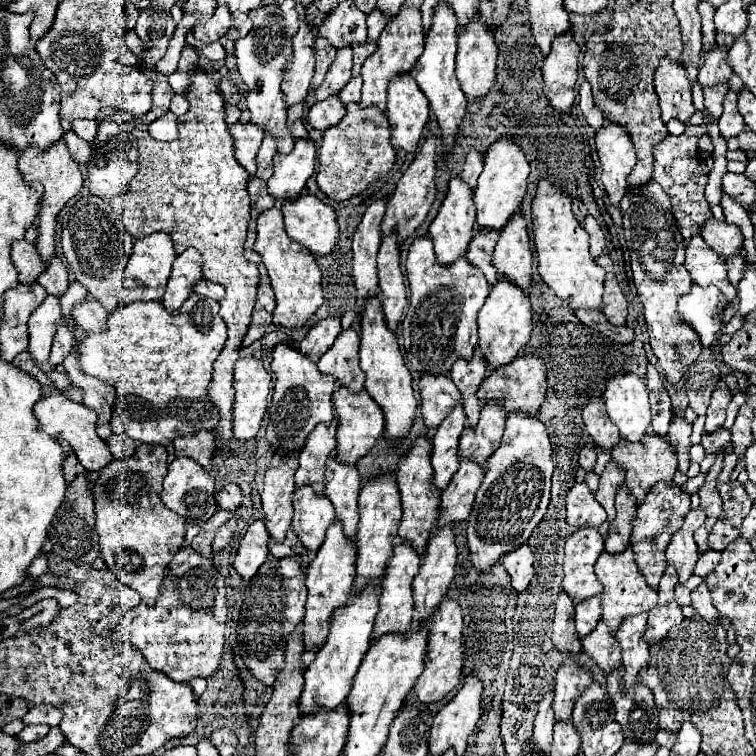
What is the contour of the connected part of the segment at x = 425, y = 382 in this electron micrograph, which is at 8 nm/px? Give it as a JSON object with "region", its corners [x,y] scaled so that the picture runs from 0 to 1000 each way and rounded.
{"region":[[[560,495],[554,503],[557,516],[557,548],[562,553],[562,563],[575,569],[599,537],[610,532],[610,519],[594,497],[573,497]]]}

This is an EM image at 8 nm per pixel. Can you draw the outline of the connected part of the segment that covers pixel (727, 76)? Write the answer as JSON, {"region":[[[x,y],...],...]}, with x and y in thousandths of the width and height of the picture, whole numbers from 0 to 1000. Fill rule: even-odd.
{"region":[[[946,61],[933,79],[933,87],[925,90],[925,111],[930,116],[943,116],[948,111],[967,108],[967,101],[970,101],[970,93],[962,85],[962,69]]]}

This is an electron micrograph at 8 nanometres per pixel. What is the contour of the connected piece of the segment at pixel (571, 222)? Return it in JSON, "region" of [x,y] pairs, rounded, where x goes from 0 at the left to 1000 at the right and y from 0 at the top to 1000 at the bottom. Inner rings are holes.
{"region":[[[724,238],[713,241],[705,265],[705,317],[710,331],[710,357],[716,370],[755,407],[795,410],[798,407],[798,370],[800,357],[787,349],[779,336],[779,312],[766,299],[755,280],[755,265],[745,259]]]}

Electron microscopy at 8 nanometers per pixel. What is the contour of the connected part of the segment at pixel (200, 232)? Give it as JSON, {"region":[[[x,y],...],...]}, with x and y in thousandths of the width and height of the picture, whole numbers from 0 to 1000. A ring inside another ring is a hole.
{"region":[[[269,93],[253,98],[247,132],[253,143],[234,156],[234,185],[208,188],[194,172],[184,167],[176,169],[176,180],[184,190],[184,228],[173,238],[173,251],[147,265],[147,275],[163,288],[163,296],[176,315],[218,307],[226,312],[231,333],[261,328],[269,344],[269,365],[295,376],[300,384],[298,394],[290,397],[290,415],[300,429],[303,444],[284,476],[282,503],[276,508],[276,526],[290,542],[290,561],[282,569],[282,577],[287,593],[292,593],[292,587],[303,587],[308,579],[308,484],[316,474],[313,466],[337,407],[343,357],[321,339],[332,270],[327,254],[329,233],[311,212],[308,180],[298,161],[298,132]]]}

